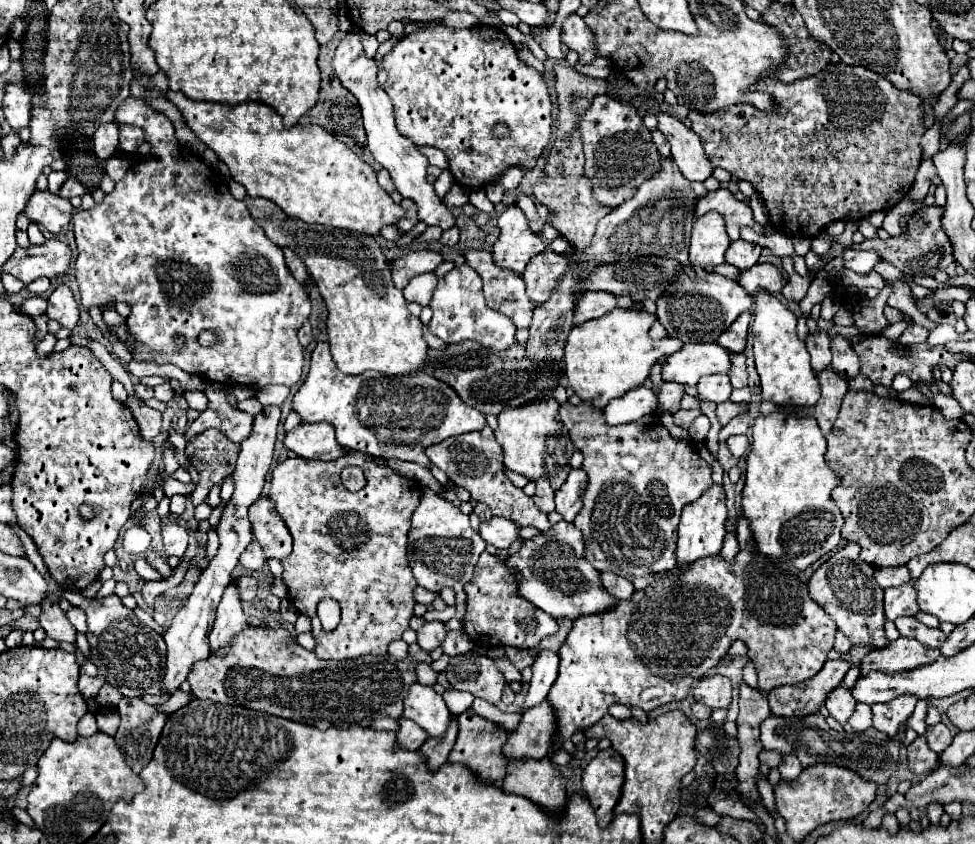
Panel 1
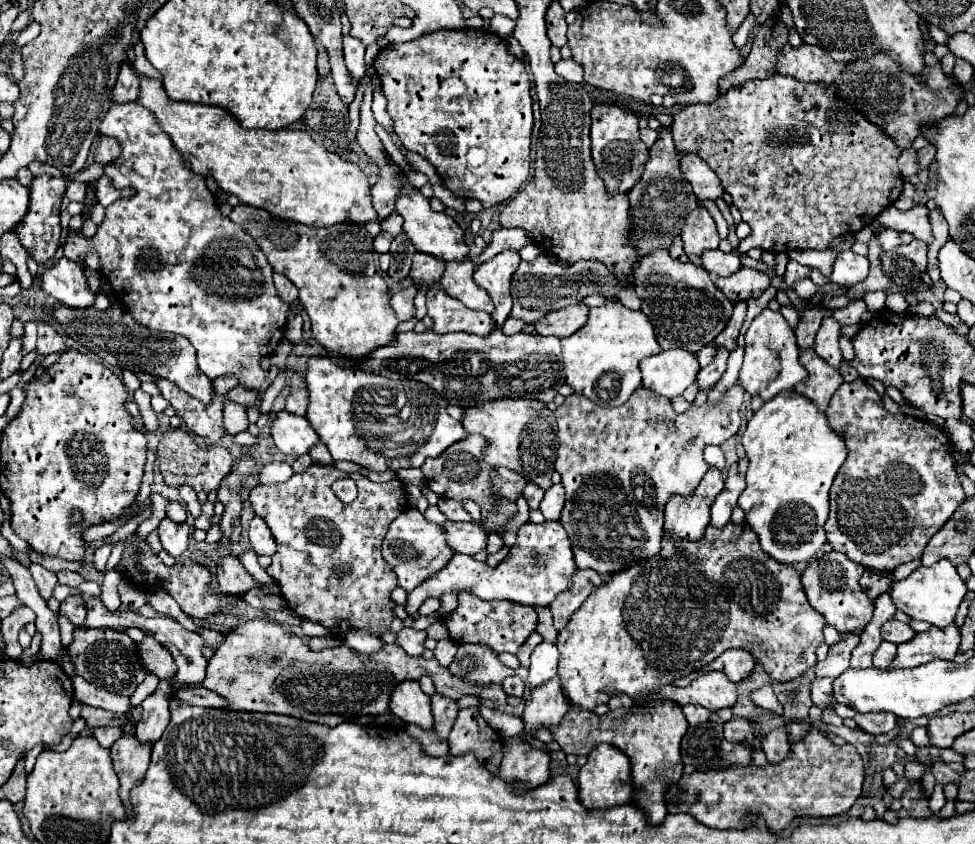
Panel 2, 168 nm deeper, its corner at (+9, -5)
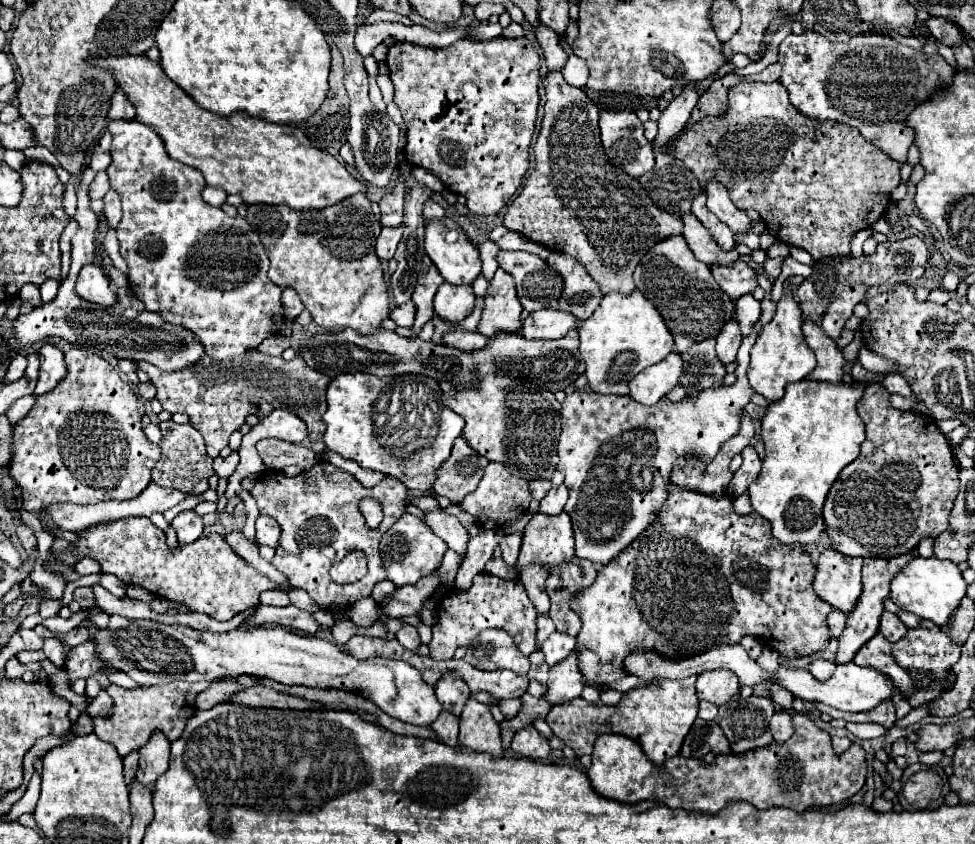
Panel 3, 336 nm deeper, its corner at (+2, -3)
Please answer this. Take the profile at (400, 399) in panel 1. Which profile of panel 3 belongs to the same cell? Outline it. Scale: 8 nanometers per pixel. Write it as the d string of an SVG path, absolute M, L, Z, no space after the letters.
M341 374L337 376L329 388L327 388L327 412L323 416L327 430L325 430L325 446L337 454L341 454L347 460L357 462L365 470L383 472L387 476L393 476L401 480L409 490L421 490L427 492L433 488L433 482L437 480L437 470L441 464L451 456L451 446L457 436L461 436L465 420L461 420L459 414L449 410L443 404L443 392L437 384L437 380L429 376L397 376L397 390L411 390L411 398L403 400L399 410L395 414L389 414L387 410L379 408L379 398L383 396L383 390L395 390L395 378L379 378L373 374Z

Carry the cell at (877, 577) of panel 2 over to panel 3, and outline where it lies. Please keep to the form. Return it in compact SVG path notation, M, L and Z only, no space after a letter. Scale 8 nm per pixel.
M907 552L905 556L895 556L893 560L863 560L863 592L861 600L857 602L857 608L849 612L847 626L843 634L839 636L839 650L837 650L837 664L851 662L855 652L879 630L879 618L883 614L883 600L889 596L889 584L895 578L895 574L915 558L915 552Z

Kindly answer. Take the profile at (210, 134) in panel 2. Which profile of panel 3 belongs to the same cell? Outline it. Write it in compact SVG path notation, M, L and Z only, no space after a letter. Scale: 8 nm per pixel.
M145 54L109 56L105 60L93 60L93 66L113 74L117 88L121 88L137 110L135 120L155 130L173 160L199 170L209 186L221 186L227 194L239 194L247 204L285 202L295 210L321 210L357 192L365 192L363 182L355 180L331 154L311 146L301 130L269 124L241 112L217 116L199 108L199 104L173 84L161 66L151 62Z

